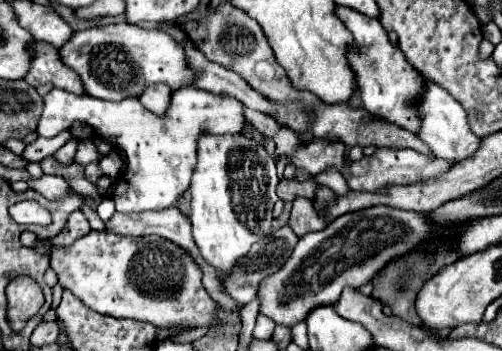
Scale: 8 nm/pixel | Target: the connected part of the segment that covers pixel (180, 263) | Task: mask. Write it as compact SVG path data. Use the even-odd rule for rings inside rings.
M89 232L87 236L75 240L71 246L53 248L51 268L55 270L63 290L73 292L85 306L89 306L99 314L143 320L163 330L169 330L169 328L193 330L201 326L207 326L213 330L219 326L215 322L215 302L211 300L211 296L201 284L199 266L191 260L191 256L183 248L163 238L157 238L157 236L129 238L113 232Z

